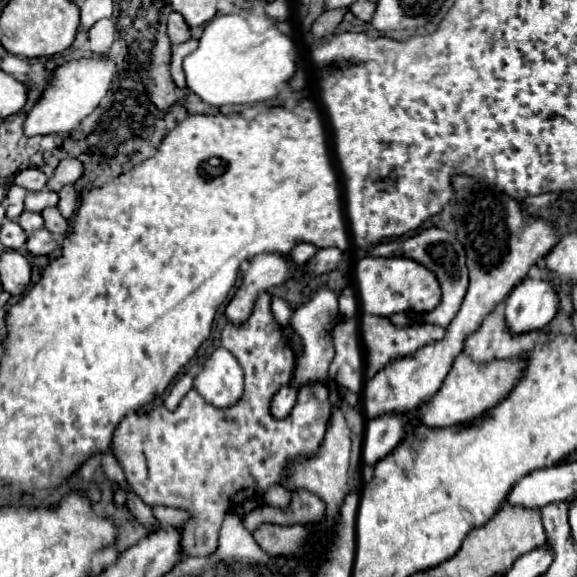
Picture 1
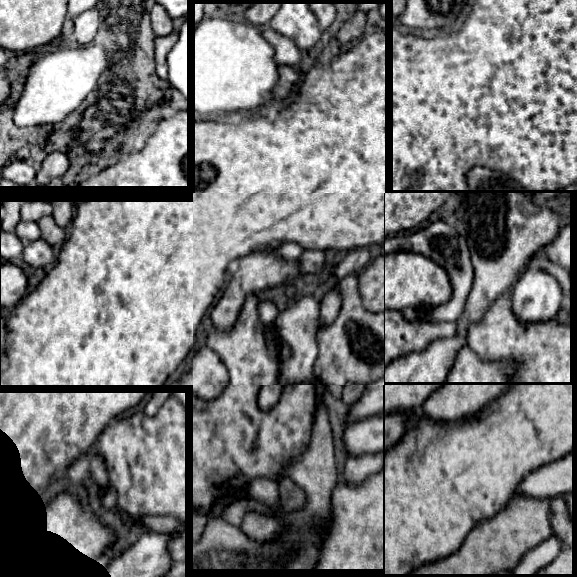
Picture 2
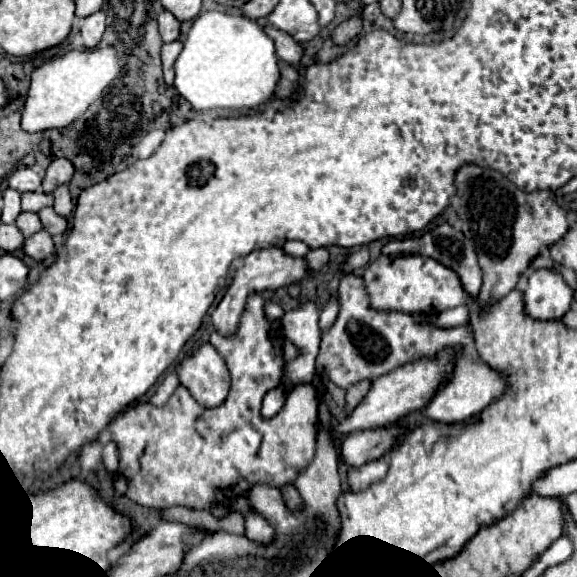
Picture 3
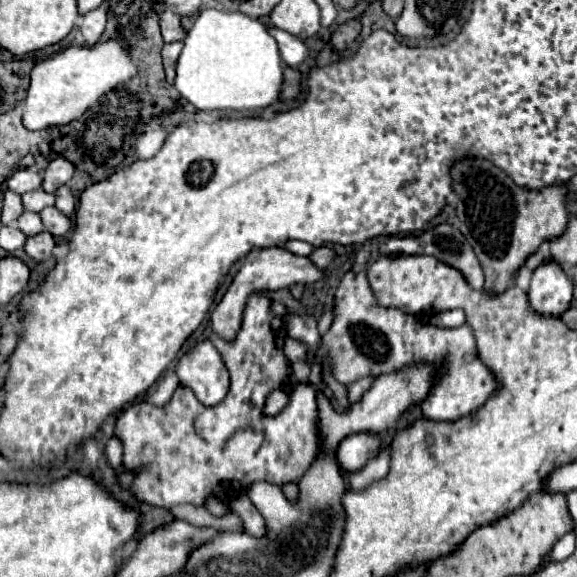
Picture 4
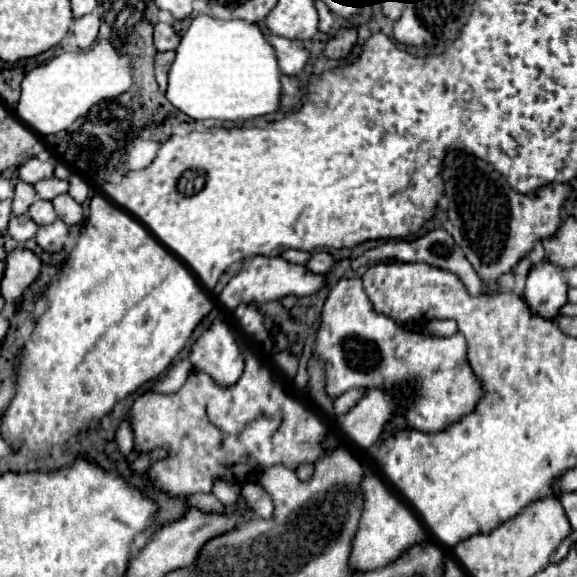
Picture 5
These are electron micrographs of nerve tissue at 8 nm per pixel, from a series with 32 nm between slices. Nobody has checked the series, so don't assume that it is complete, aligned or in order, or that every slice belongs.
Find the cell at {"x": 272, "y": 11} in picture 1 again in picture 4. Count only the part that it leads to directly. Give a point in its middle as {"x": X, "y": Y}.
{"x": 263, "y": 5}

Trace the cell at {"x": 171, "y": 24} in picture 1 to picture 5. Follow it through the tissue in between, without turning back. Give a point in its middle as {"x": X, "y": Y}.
{"x": 166, "y": 39}

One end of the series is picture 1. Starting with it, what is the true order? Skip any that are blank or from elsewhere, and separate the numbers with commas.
1, 2, 3, 4, 5

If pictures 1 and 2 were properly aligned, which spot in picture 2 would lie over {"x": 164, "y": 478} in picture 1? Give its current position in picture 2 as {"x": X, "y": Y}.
{"x": 146, "y": 487}

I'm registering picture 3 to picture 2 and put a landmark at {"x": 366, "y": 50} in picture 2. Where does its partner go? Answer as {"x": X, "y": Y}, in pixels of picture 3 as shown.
{"x": 364, "y": 46}

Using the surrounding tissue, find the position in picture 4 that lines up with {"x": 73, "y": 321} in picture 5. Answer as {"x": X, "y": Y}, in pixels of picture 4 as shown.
{"x": 66, "y": 329}

